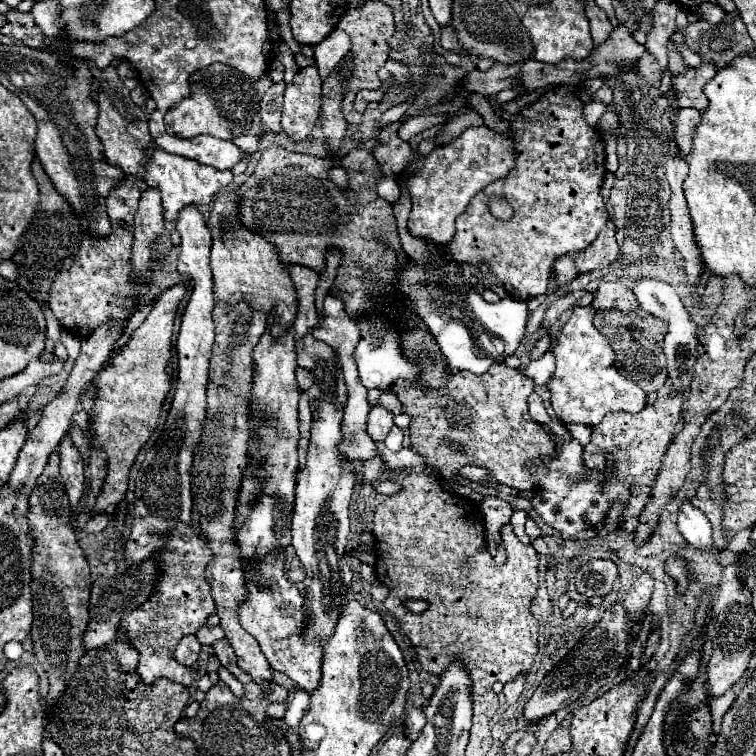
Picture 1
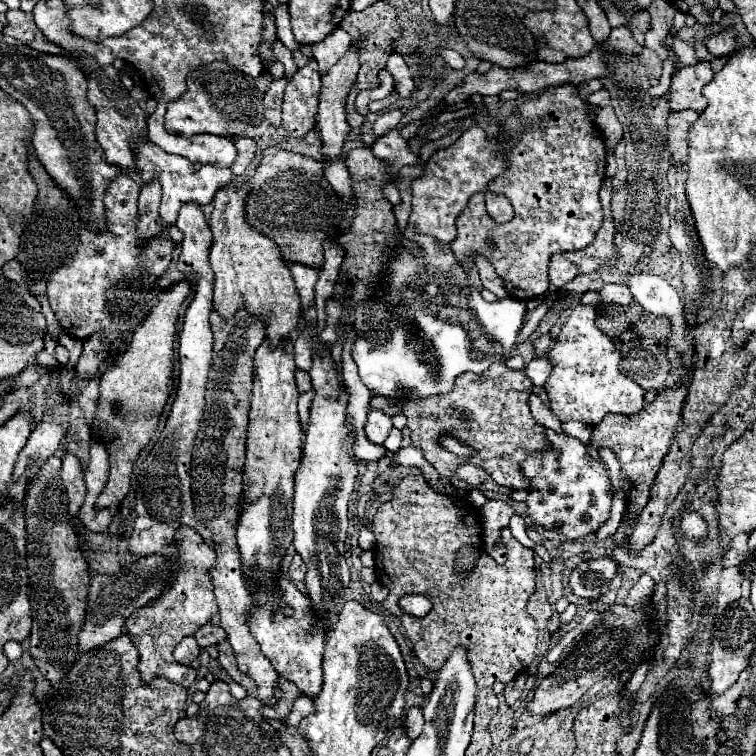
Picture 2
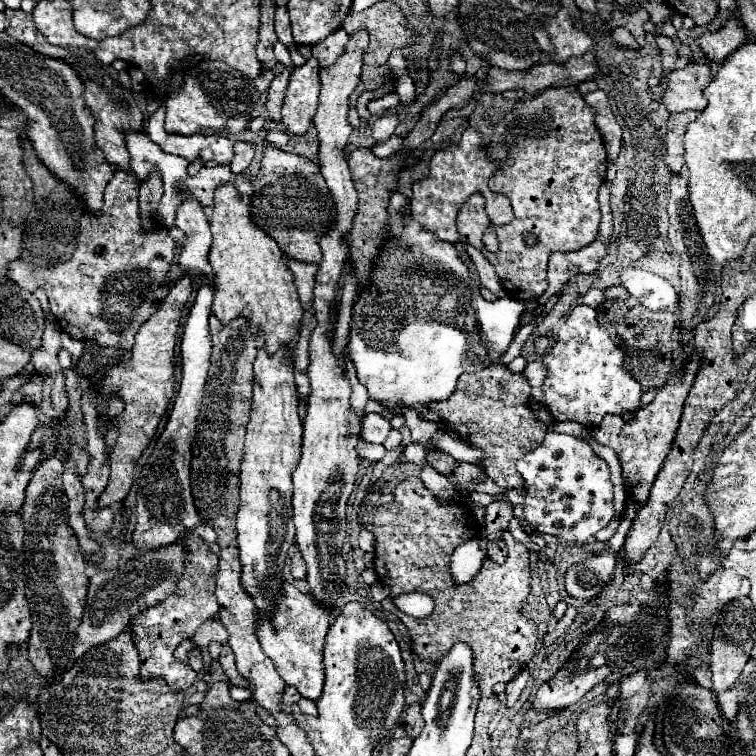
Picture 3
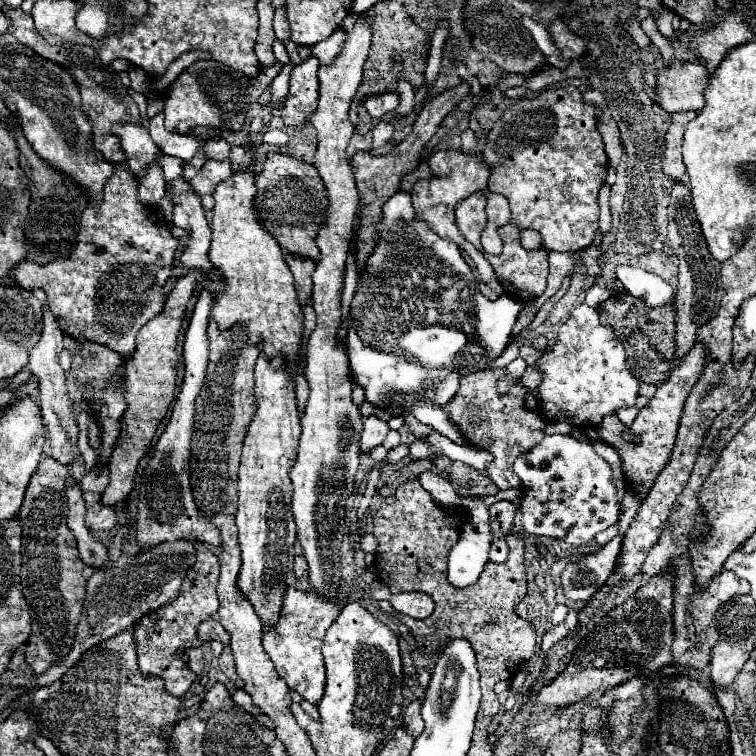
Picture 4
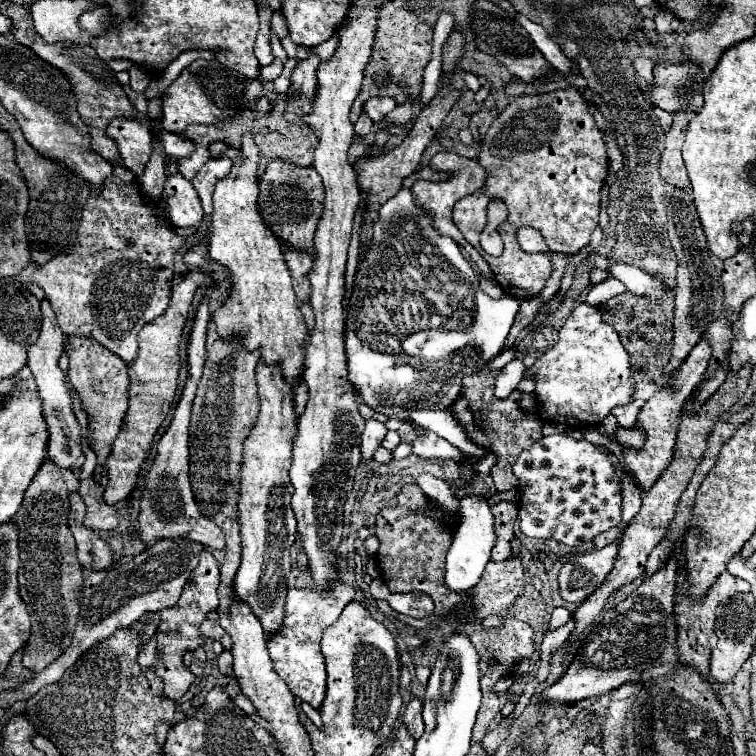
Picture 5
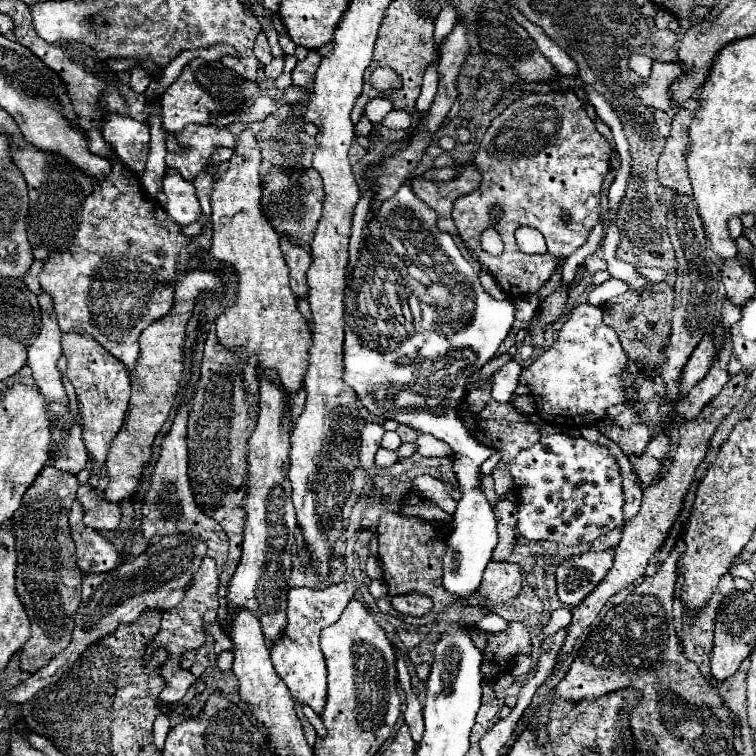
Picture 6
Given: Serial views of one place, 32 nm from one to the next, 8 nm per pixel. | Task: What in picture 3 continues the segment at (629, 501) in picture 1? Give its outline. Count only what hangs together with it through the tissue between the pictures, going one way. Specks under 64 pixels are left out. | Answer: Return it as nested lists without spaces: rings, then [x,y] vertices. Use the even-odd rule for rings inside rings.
[[[692,350],[688,354],[688,360],[680,366],[674,368],[670,382],[666,382],[662,388],[656,390],[654,400],[640,408],[640,412],[636,412],[636,416],[632,418],[632,422],[624,422],[620,416],[604,416],[602,424],[596,426],[594,430],[594,440],[602,442],[604,446],[609,446],[616,450],[616,454],[620,456],[622,462],[622,478],[626,484],[626,492],[642,506],[648,500],[648,492],[672,448],[676,430],[678,430],[678,420],[682,414],[682,406],[684,400],[694,384],[694,378],[700,370],[700,354],[696,350]]]

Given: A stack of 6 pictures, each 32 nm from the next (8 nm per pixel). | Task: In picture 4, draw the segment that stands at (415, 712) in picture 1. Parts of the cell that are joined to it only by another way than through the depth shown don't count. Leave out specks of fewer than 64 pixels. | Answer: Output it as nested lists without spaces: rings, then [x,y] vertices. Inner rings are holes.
[[[414,700],[414,702],[408,704],[408,708],[404,712],[404,724],[406,724],[406,730],[412,738],[418,738],[424,730],[424,720],[420,716],[420,706],[422,706],[422,702]]]

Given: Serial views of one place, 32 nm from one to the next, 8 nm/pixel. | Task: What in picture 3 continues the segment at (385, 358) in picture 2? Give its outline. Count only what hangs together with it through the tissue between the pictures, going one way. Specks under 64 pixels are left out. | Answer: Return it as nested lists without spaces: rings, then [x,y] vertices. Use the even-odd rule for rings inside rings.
[[[394,192],[386,210],[386,244],[372,260],[372,272],[366,280],[368,286],[362,286],[354,300],[346,352],[348,358],[354,362],[360,384],[366,386],[370,400],[378,400],[390,410],[396,410],[396,406],[414,408],[422,420],[434,422],[442,432],[460,440],[460,436],[452,428],[448,428],[442,414],[430,410],[430,402],[446,400],[456,390],[460,374],[480,372],[494,364],[508,350],[520,324],[524,304],[508,296],[494,302],[484,300],[480,290],[472,284],[468,266],[458,256],[456,246],[452,242],[436,238],[432,232],[424,230],[422,224],[414,222],[410,214],[410,200],[404,194]]]

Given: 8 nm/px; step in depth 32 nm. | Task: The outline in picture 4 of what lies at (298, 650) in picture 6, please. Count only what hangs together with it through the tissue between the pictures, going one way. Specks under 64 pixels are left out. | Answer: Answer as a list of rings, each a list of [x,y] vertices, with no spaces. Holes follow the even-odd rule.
[[[288,588],[284,596],[282,616],[276,624],[276,632],[272,628],[264,630],[264,648],[268,656],[272,658],[276,672],[280,678],[290,686],[290,690],[296,690],[304,700],[318,706],[324,696],[324,660],[322,660],[322,638],[326,628],[338,618],[344,602],[348,600],[348,592],[342,588],[338,596],[326,598],[319,596],[316,592],[305,592]]]

